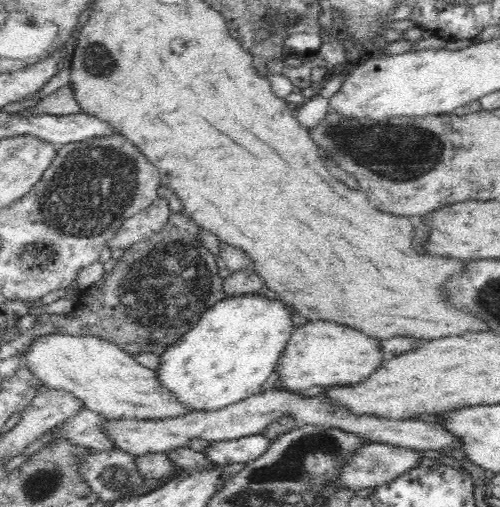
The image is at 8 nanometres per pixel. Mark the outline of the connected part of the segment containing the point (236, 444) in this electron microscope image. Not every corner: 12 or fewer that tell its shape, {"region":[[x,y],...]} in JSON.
{"region":[[262,433],[211,441],[205,455],[215,465],[261,458],[271,441]]}

